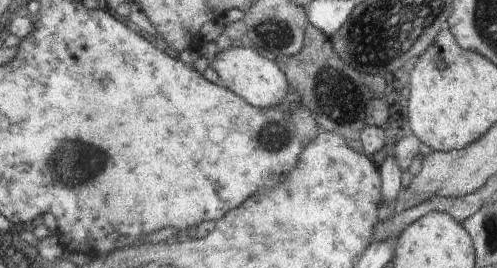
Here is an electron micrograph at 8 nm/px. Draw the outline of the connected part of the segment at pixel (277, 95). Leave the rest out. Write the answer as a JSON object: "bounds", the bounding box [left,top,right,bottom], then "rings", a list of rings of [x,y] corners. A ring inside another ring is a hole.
{"bounds":[212,46,288,108],"rings":[[[239,46],[218,51],[212,62],[212,68],[220,76],[220,81],[224,81],[224,86],[228,86],[252,106],[268,108],[268,106],[278,106],[286,100],[284,96],[288,92],[288,82],[280,72],[281,67],[275,61],[270,62],[265,57],[262,58],[256,52],[256,48]]]}

